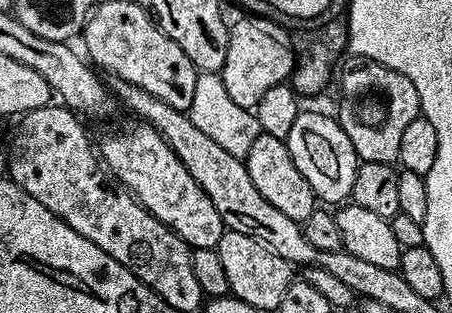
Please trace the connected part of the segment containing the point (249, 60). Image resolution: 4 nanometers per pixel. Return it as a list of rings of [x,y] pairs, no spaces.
[[[243,18],[247,19],[239,19],[236,23],[230,24],[229,49],[221,74],[225,89],[228,90],[233,102],[253,109],[261,101],[261,97],[265,97],[265,92],[273,89],[273,85],[287,83],[290,80],[295,69],[295,56],[292,54],[292,48],[286,42],[283,44],[274,35],[274,30],[268,29],[254,18]]]

